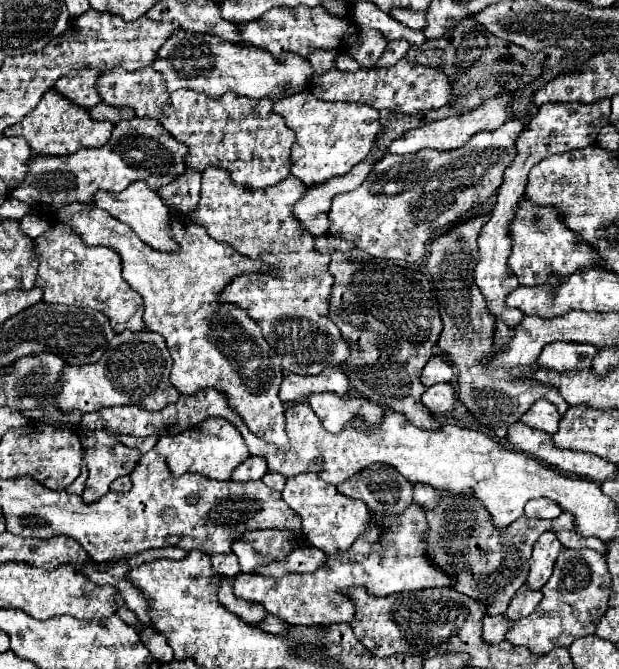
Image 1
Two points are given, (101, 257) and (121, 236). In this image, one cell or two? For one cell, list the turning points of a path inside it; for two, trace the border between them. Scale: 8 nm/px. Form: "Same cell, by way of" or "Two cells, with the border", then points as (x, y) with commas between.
Two cells, with the border (59, 223), (72, 228), (86, 246), (105, 246), (114, 249), (119, 254), (121, 260), (122, 278), (140, 296)

